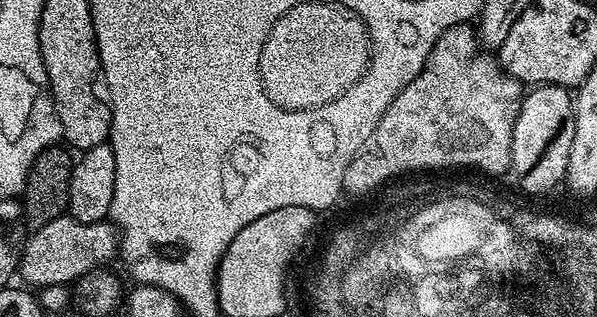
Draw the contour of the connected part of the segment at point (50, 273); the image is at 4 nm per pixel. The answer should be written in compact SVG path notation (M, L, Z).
M63 214L47 222L47 226L36 229L32 235L24 241L21 250L19 276L26 280L26 285L34 284L29 286L37 290L60 284L72 285L98 266L108 265L105 263L119 252L119 233L109 222L88 224Z

